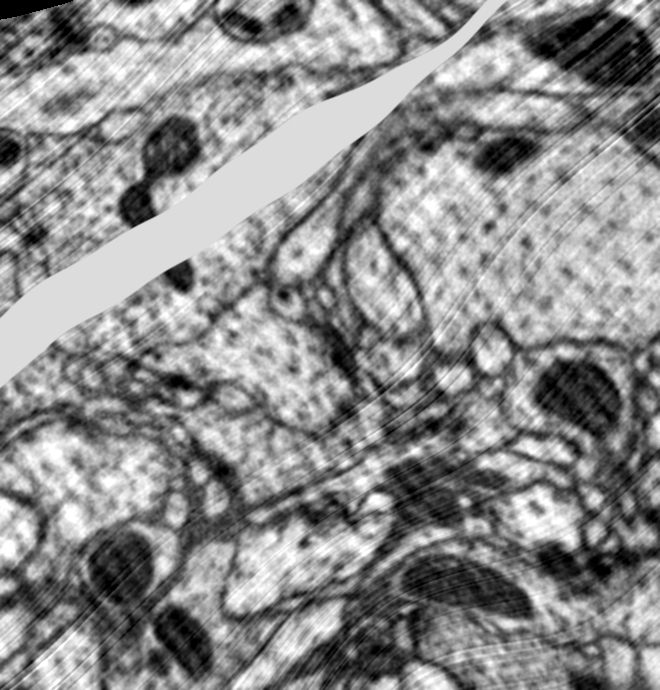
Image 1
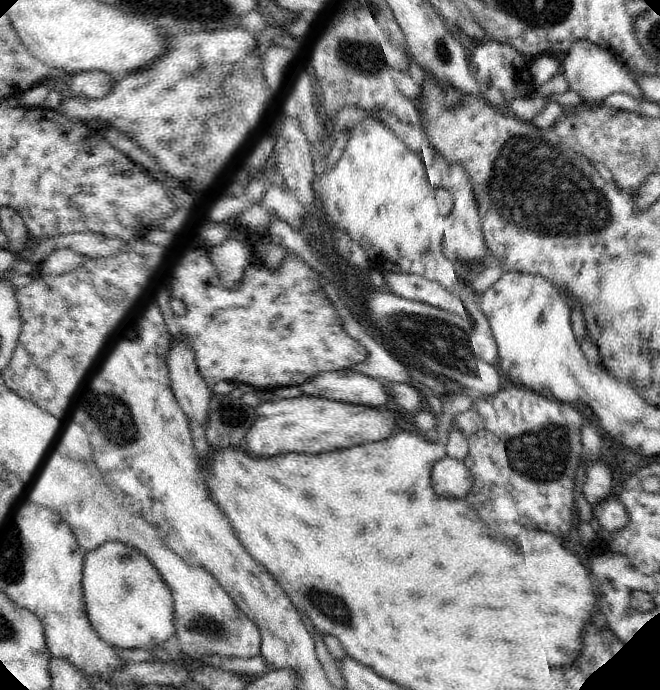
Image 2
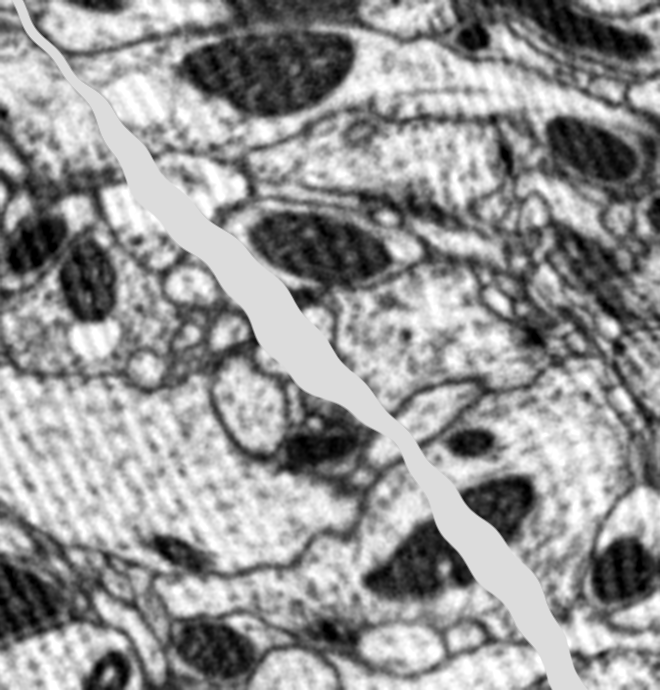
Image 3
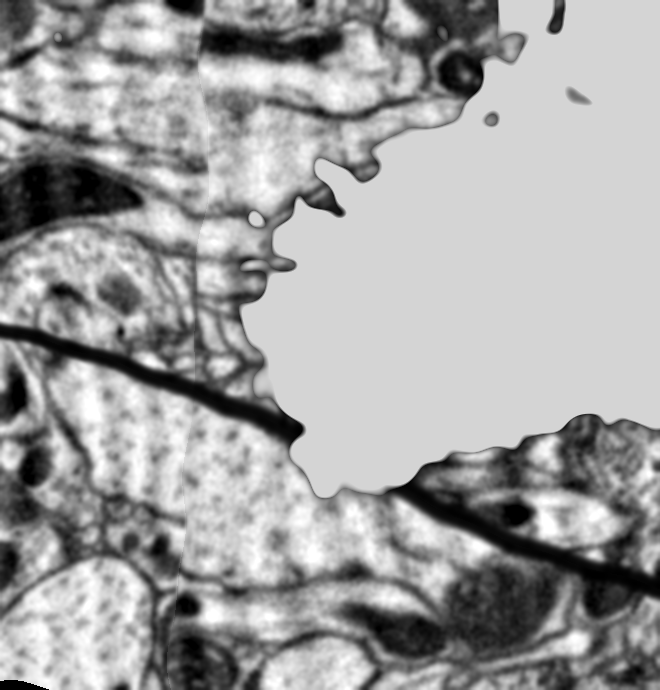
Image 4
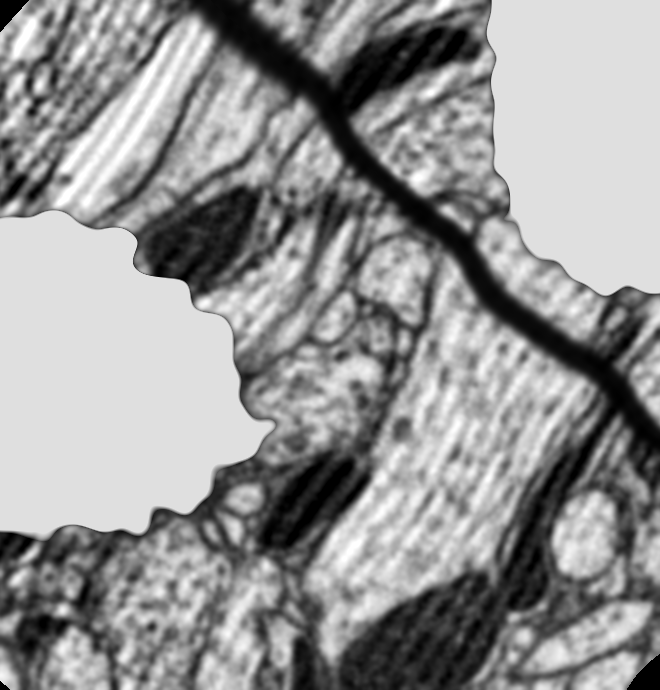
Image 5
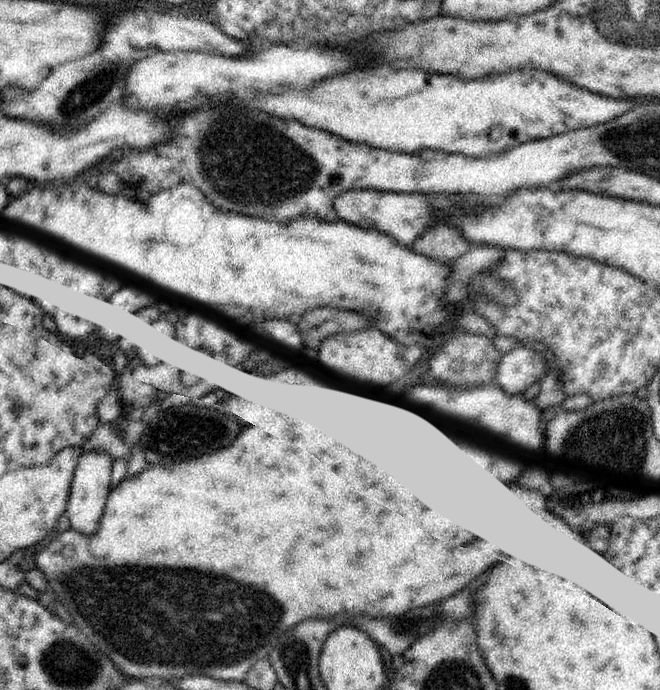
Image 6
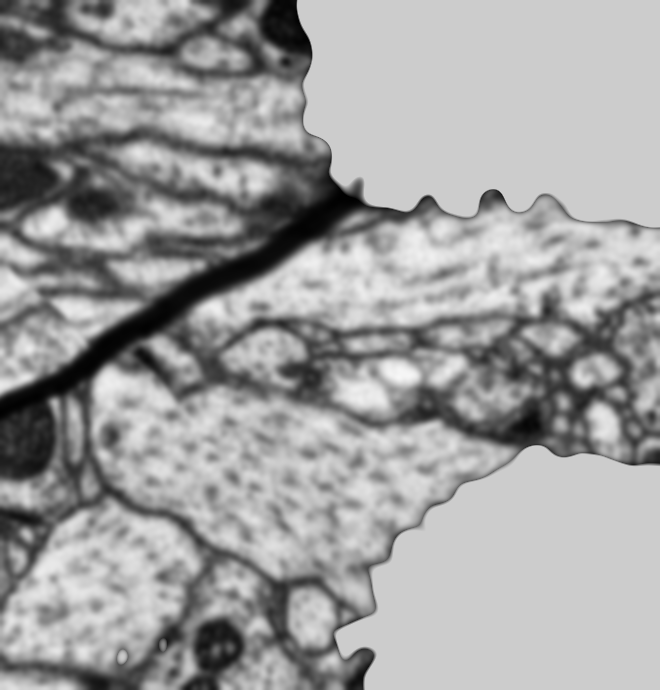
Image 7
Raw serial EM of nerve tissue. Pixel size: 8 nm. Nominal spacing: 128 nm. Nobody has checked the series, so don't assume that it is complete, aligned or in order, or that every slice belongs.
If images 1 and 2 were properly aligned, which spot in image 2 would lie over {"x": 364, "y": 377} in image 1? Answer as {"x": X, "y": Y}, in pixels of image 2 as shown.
{"x": 316, "y": 374}

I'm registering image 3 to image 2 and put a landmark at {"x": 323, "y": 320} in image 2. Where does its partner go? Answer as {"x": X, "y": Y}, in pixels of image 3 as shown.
{"x": 388, "y": 293}

